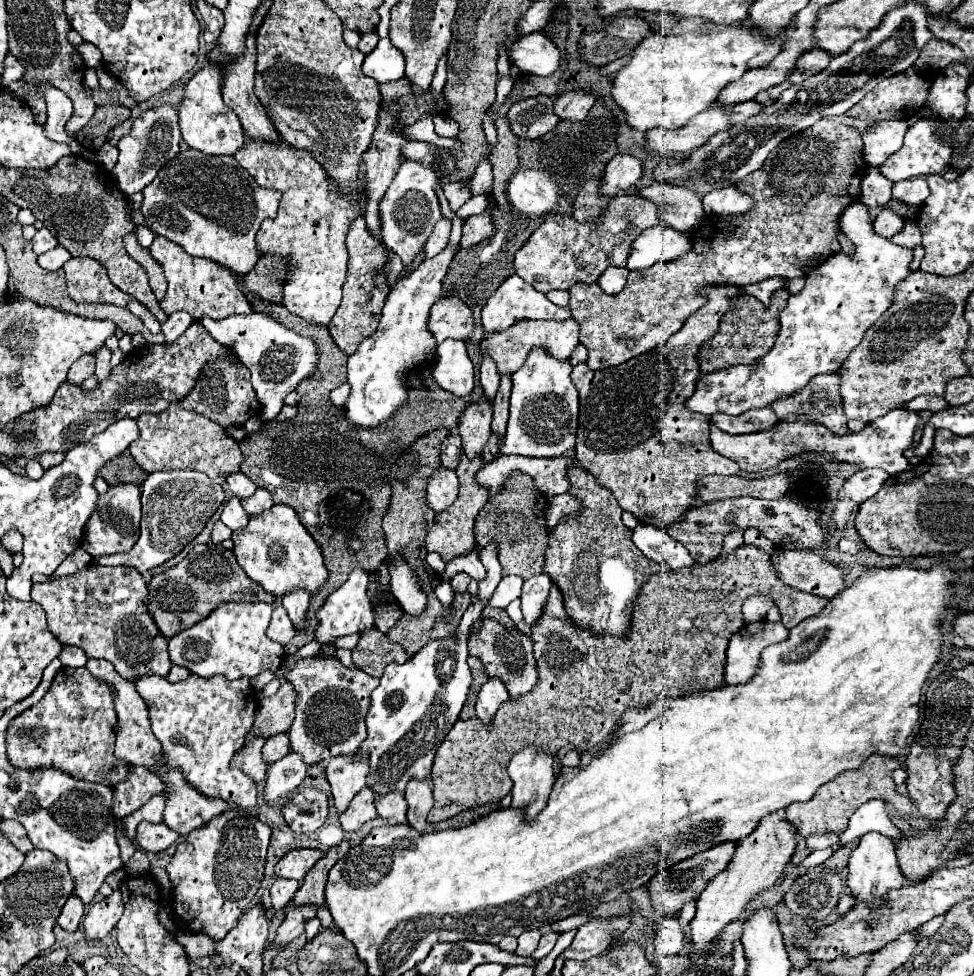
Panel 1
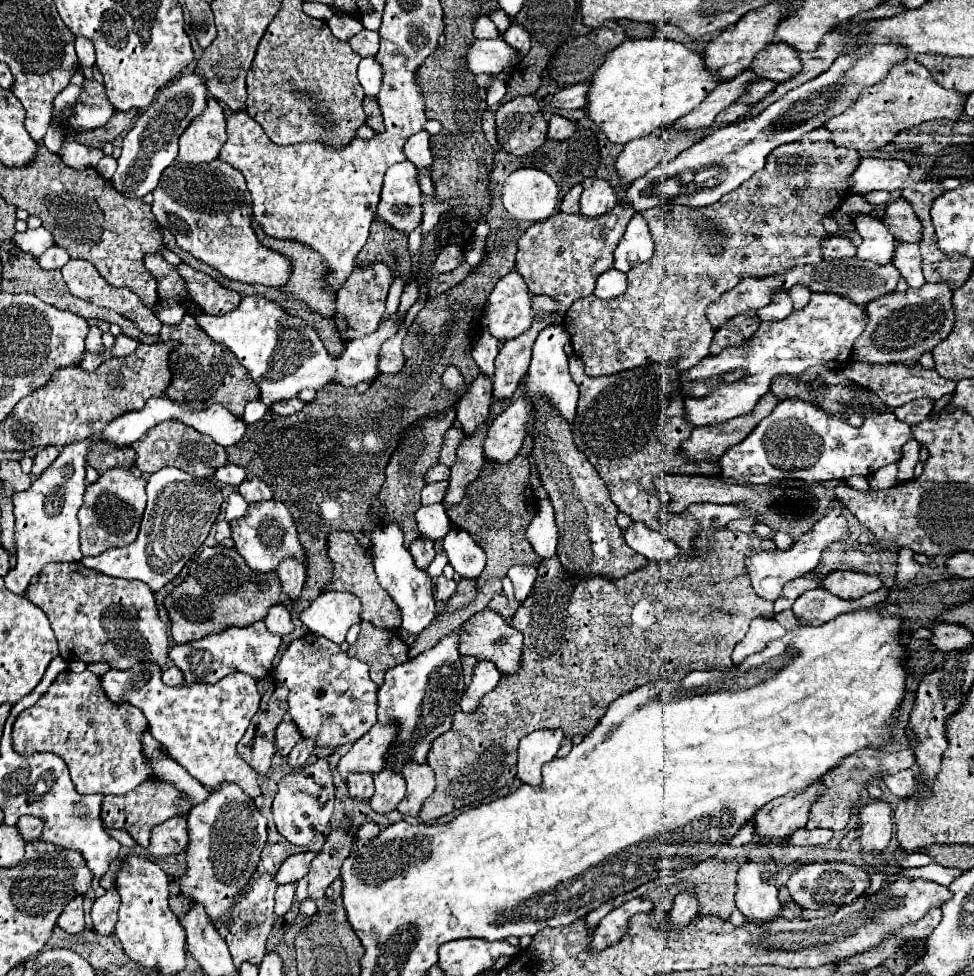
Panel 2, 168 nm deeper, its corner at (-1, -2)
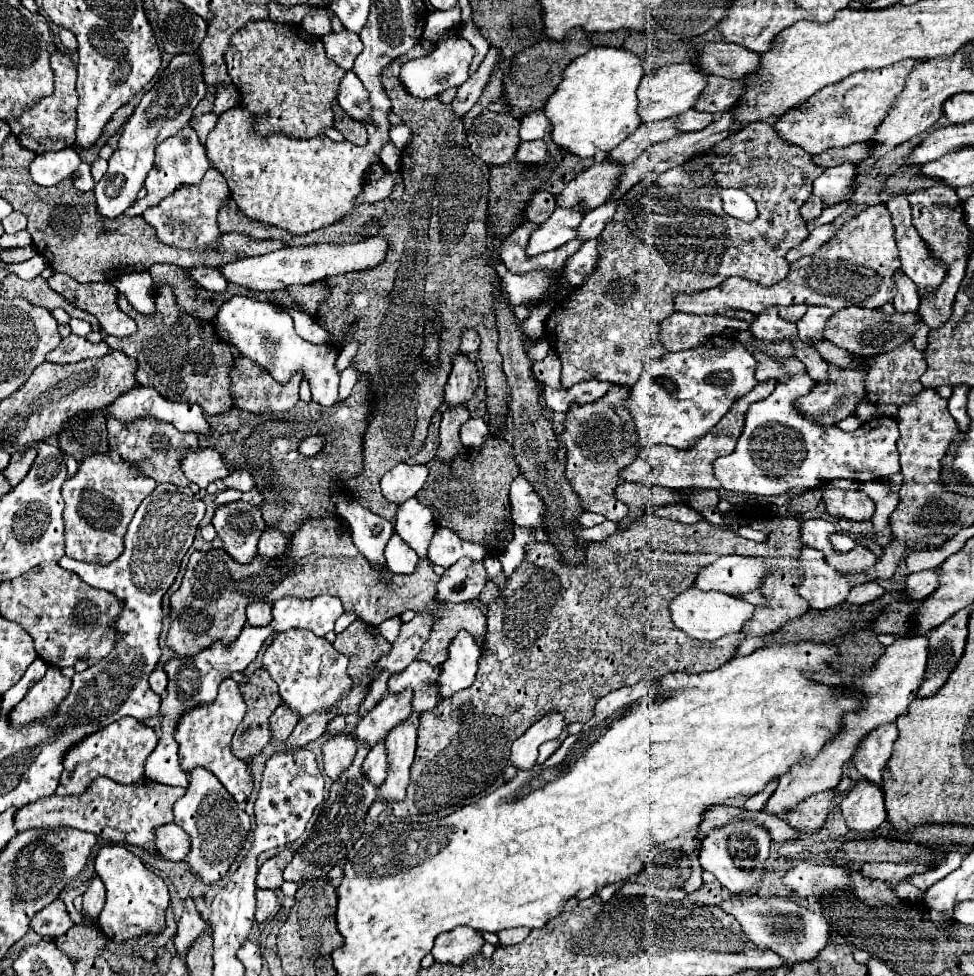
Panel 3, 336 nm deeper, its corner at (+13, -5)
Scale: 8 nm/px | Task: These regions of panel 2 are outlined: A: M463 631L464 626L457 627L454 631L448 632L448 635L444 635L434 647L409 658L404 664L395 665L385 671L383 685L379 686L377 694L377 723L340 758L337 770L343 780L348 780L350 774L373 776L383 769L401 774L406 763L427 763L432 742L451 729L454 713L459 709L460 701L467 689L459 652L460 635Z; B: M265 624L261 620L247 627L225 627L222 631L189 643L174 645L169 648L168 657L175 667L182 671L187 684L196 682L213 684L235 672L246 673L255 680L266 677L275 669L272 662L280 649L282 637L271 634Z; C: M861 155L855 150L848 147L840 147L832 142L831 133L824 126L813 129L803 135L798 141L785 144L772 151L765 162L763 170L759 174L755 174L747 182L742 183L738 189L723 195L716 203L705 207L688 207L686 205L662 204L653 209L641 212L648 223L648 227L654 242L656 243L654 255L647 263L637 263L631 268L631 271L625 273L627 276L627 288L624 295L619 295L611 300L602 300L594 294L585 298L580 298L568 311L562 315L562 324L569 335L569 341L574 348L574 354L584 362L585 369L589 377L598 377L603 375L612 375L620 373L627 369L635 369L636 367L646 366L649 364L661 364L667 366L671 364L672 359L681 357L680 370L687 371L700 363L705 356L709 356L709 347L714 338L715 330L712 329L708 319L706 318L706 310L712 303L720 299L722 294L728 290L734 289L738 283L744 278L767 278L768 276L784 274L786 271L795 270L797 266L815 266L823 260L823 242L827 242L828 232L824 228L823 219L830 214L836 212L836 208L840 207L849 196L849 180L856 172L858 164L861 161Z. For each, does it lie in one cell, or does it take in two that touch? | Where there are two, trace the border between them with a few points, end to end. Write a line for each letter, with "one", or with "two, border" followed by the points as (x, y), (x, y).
A: two, border (377, 722), (381, 725), (392, 724), (396, 728), (384, 754), (385, 768)
B: one
C: one

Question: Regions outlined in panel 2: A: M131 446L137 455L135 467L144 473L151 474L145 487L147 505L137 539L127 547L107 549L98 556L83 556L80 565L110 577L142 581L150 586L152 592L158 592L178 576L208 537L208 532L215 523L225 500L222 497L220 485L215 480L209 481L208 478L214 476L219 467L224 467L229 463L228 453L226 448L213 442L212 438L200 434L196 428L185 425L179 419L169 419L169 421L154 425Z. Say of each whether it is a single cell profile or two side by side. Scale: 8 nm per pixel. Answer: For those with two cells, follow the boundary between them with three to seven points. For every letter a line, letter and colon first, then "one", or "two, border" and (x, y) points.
A: two, border (151, 474), (163, 466), (176, 466), (196, 477), (207, 479)

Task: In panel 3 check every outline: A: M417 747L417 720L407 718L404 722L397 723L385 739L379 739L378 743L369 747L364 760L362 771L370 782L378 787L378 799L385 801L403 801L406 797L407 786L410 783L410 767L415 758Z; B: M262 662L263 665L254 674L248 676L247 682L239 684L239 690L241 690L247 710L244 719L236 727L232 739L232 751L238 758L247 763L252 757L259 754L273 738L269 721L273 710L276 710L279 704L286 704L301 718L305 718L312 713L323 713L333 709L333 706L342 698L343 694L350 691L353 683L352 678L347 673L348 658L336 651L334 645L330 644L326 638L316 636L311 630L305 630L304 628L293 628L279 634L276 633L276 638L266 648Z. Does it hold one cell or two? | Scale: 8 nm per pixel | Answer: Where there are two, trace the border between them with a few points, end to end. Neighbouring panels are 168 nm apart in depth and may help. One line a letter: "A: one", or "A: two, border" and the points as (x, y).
A: two, border (385, 739), (384, 744), (388, 764), (387, 773), (379, 787)
B: two, border (263, 664), (277, 686), (281, 702)

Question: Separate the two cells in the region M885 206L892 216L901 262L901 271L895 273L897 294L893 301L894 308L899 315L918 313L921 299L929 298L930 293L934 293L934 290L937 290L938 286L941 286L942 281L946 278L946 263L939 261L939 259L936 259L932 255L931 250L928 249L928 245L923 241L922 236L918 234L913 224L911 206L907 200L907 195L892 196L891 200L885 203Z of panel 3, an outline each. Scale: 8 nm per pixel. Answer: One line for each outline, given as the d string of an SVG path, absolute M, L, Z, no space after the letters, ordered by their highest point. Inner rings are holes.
M900 194L892 196L888 203L885 203L890 215L892 216L893 226L895 228L895 239L898 245L899 257L901 262L901 272L906 274L907 278L914 282L918 296L921 299L929 298L930 293L941 286L942 281L946 278L947 267L946 263L936 259L932 255L928 245L923 241L922 236L918 234L911 214L911 206L907 200L907 195Z
M901 271L895 273L895 286L897 294L893 304L896 313L899 315L907 313L918 313L921 298L918 296L914 282L907 278Z

